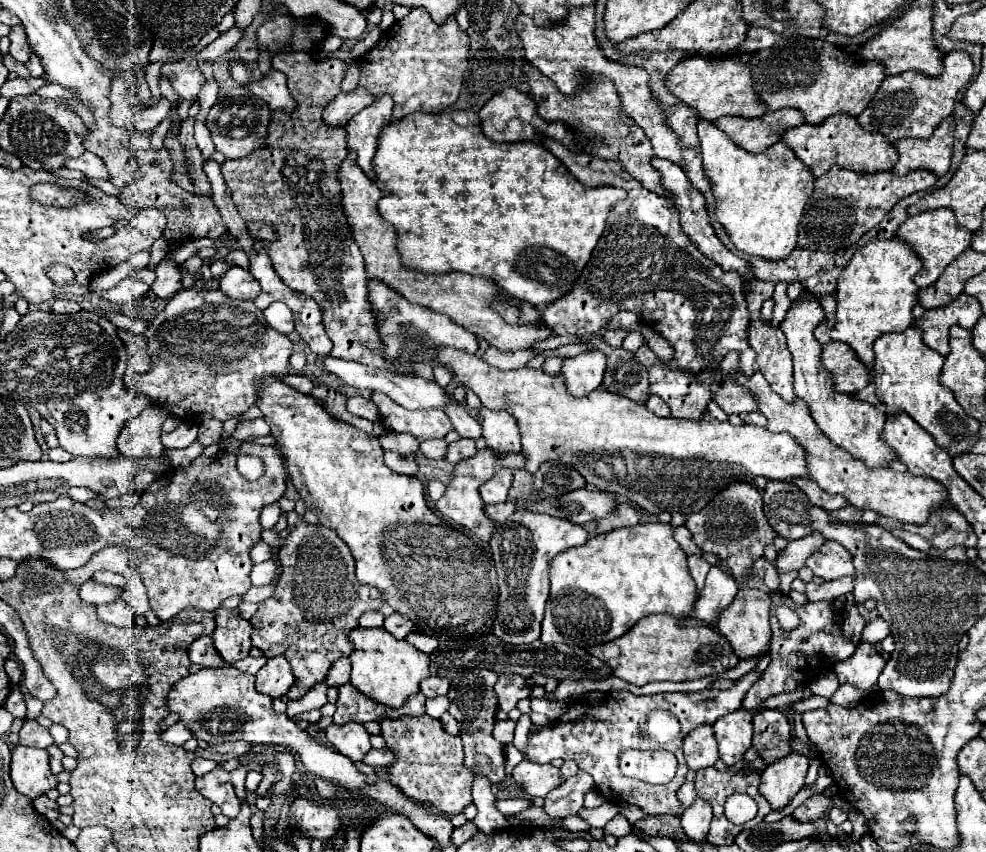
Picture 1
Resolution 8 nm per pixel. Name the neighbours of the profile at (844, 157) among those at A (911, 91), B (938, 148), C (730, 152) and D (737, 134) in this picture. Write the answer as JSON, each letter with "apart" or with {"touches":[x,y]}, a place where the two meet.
{"A":{"touches":[874,132]},"B":{"touches":[898,155]},"C":{"touches":[799,158]},"D":{"touches":[790,128]}}

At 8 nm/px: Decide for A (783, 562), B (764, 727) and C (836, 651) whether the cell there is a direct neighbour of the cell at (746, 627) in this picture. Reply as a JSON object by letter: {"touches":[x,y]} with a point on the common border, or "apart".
{"A":"apart","B":"apart","C":{"touches":[769,621]}}

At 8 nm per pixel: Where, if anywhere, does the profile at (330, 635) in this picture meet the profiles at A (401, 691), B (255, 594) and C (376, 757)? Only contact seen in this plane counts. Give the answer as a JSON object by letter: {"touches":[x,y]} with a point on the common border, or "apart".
{"A":{"touches":[351,641]},"B":{"touches":[270,596]},"C":"apart"}

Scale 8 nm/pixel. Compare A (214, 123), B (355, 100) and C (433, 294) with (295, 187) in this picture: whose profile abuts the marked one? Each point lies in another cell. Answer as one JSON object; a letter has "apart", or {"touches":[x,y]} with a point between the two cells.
{"A":{"touches":[256,148]},"B":{"touches":[323,111]},"C":{"touches":[347,218]}}

